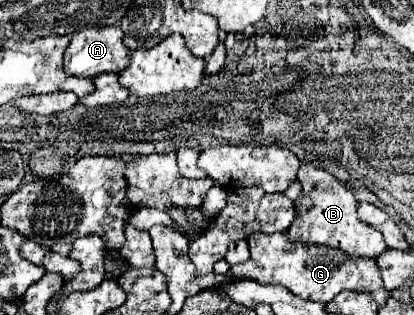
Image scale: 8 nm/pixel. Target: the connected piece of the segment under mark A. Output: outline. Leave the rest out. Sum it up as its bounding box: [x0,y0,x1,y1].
[64,27,128,79]

